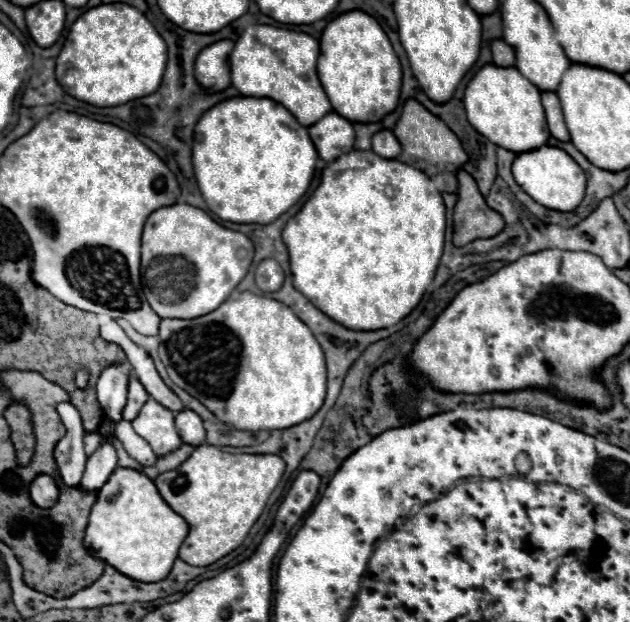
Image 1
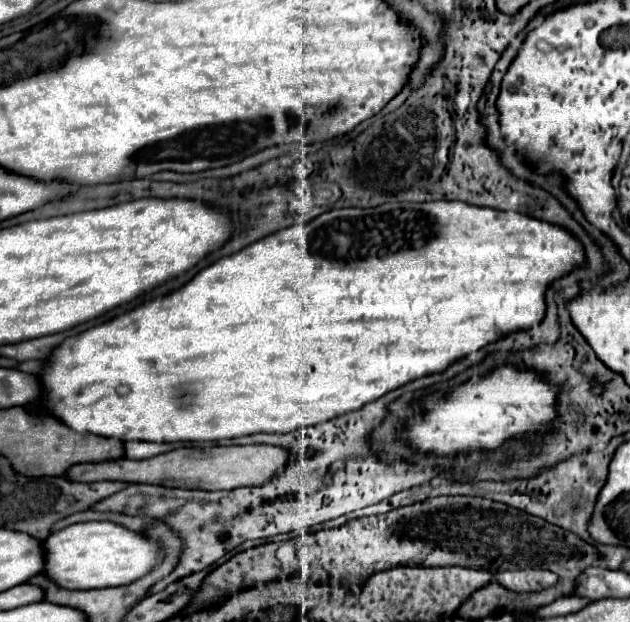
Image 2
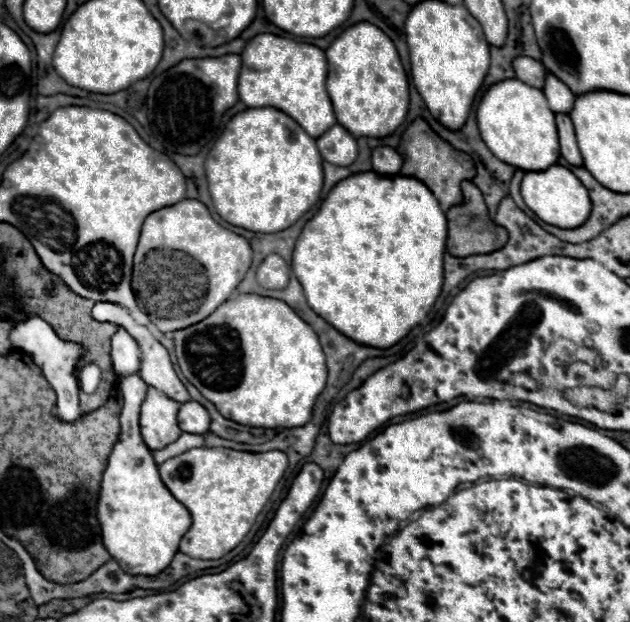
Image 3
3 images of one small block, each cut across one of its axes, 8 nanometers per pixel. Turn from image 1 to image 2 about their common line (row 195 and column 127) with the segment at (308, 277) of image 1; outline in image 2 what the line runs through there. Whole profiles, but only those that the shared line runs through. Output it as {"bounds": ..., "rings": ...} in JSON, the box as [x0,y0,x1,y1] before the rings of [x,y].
{"bounds":[40,200,586,442],"rings":[[[460,200],[436,202],[388,202],[376,208],[334,208],[306,224],[284,228],[264,240],[258,240],[236,254],[224,256],[200,270],[180,290],[136,306],[134,310],[90,328],[78,336],[66,338],[52,354],[42,372],[46,400],[40,404],[54,412],[64,424],[78,432],[112,436],[120,440],[148,442],[184,442],[184,440],[224,440],[256,432],[292,432],[302,426],[316,426],[344,412],[354,412],[364,404],[422,376],[444,372],[482,346],[496,342],[512,332],[534,328],[546,314],[546,290],[564,274],[580,268],[586,260],[580,240],[558,224],[544,224],[518,212],[496,212],[494,208],[472,208]]]}

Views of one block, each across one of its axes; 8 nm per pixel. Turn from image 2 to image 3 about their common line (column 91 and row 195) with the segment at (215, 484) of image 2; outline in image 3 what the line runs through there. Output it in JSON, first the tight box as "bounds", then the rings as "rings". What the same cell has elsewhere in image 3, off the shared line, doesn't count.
{"bounds":[446,182,508,256],"rings":[[[464,182],[462,196],[464,196],[464,202],[460,206],[452,206],[446,212],[446,220],[448,220],[448,246],[446,248],[448,248],[448,252],[452,256],[474,256],[474,254],[488,254],[488,252],[500,250],[500,246],[504,246],[508,240],[508,232],[506,232],[506,228],[500,228],[498,224],[492,222],[486,202],[482,198],[482,192],[472,182]]]}

